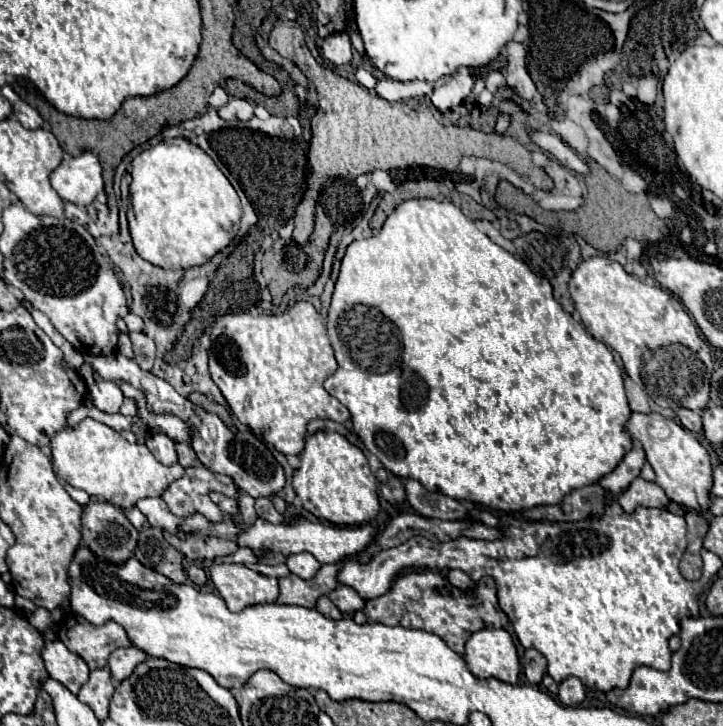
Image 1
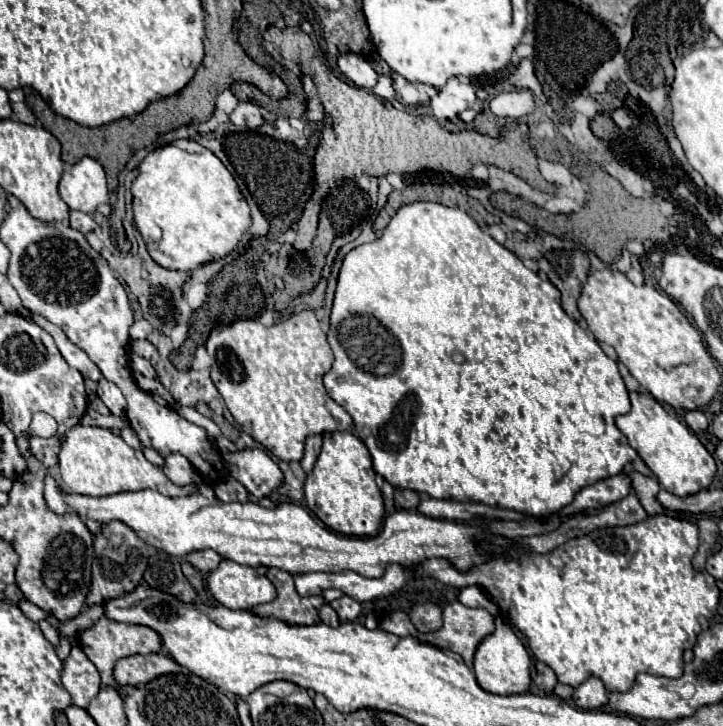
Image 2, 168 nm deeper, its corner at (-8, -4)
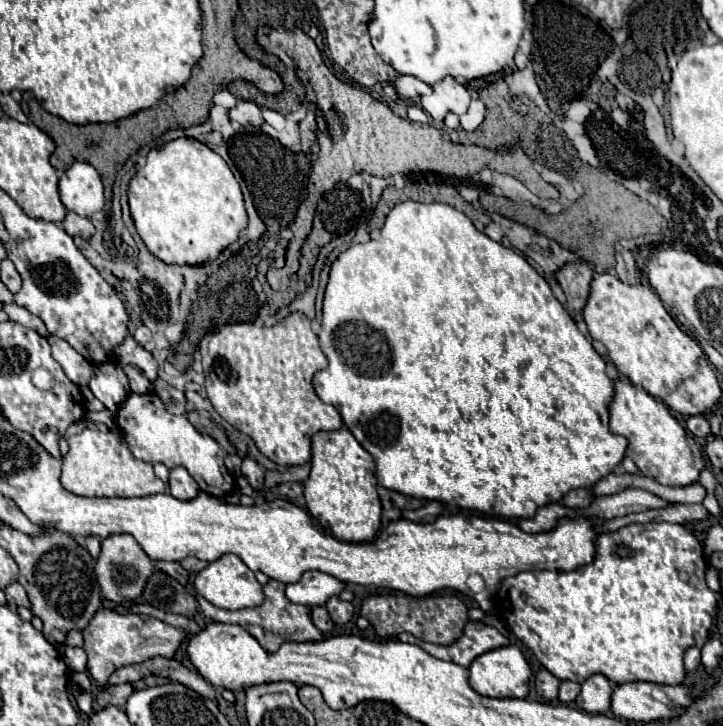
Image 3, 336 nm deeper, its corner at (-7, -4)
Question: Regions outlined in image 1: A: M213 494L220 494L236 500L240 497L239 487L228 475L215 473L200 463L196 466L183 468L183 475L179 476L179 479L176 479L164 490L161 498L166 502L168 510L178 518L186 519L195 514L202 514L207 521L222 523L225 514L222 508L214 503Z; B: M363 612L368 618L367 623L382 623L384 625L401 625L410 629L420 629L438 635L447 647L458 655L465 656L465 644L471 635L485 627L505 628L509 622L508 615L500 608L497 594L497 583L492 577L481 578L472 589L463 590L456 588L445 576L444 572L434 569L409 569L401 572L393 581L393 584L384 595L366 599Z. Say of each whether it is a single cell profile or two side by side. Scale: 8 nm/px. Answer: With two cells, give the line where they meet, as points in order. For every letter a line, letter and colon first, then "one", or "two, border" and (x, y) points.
A: one
B: one

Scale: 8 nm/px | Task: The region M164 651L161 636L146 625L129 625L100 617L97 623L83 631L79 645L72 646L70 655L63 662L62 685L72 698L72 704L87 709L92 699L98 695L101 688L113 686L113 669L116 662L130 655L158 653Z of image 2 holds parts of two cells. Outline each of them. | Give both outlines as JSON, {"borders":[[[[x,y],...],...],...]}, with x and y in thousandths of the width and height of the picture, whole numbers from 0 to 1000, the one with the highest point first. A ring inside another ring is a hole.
{"borders":[[[[145,848],[138,850],[134,858],[113,871],[109,891],[136,921],[136,928],[140,933],[140,948],[158,944],[156,921],[160,912],[170,905],[188,901],[205,902],[206,899],[227,897],[224,879],[213,866],[202,864],[202,861],[178,861]]],[[[109,888],[100,890],[97,902],[87,912],[86,944],[100,961],[100,970],[120,977],[140,950],[136,921]]]]}

